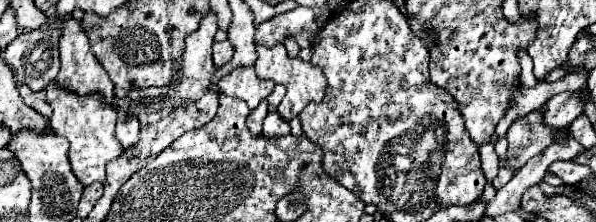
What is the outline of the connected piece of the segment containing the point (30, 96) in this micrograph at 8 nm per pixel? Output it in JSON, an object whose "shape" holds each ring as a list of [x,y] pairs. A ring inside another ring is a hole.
{"shape":[[[21,86],[19,90],[21,90],[21,98],[25,100],[27,106],[31,106],[33,110],[37,110],[37,112],[43,114],[43,116],[49,116],[47,104],[45,104],[45,92],[33,92],[33,90],[27,88],[27,86]]]}

